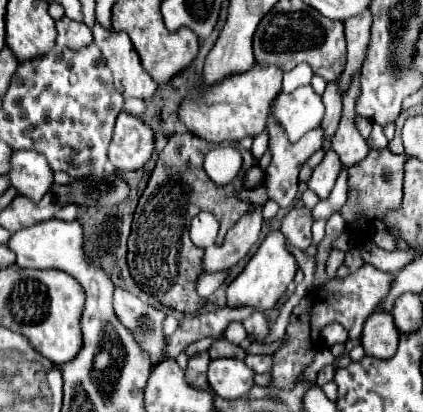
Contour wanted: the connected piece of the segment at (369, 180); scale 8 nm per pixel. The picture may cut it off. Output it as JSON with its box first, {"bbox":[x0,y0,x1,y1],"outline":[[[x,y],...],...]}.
{"bbox":[339,148,407,230],"outline":[[[389,148],[369,150],[367,158],[349,168],[349,198],[347,204],[339,210],[353,230],[353,222],[357,214],[363,214],[367,220],[381,220],[383,212],[395,210],[403,198],[403,166],[407,156],[393,154]]]}

